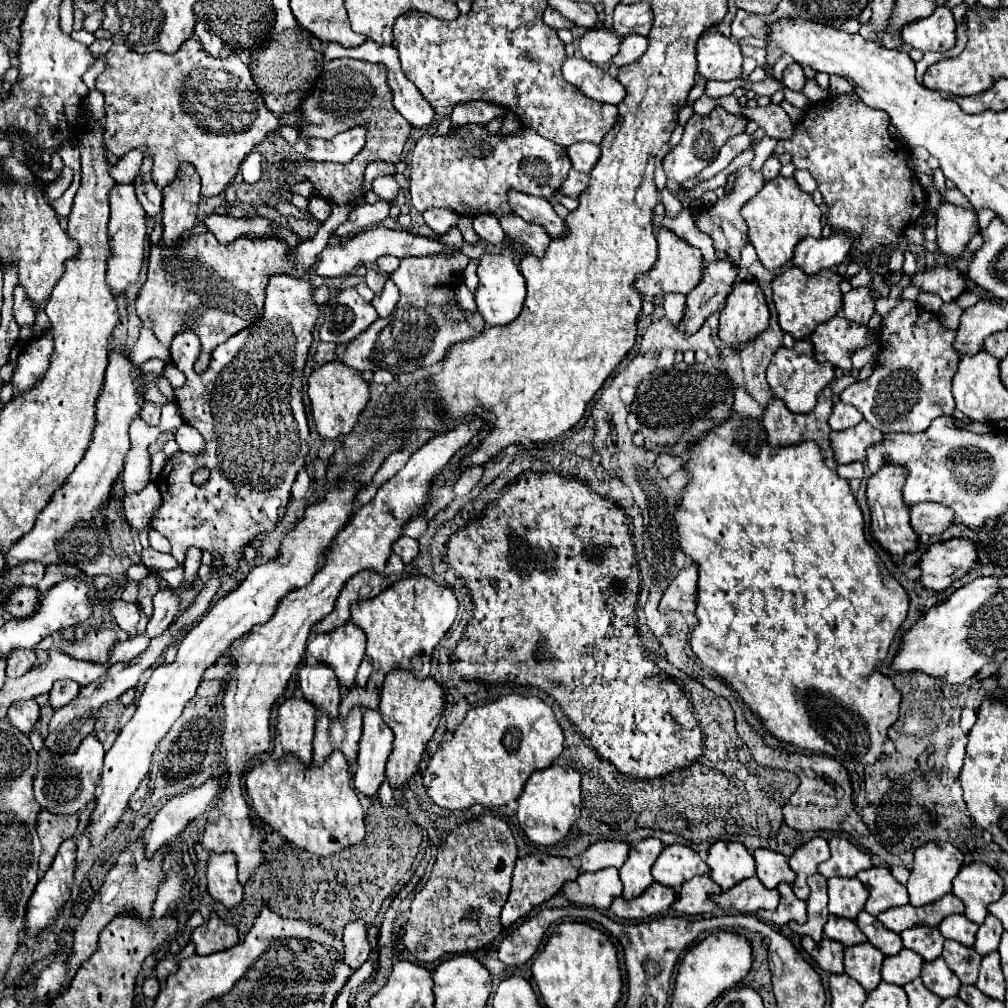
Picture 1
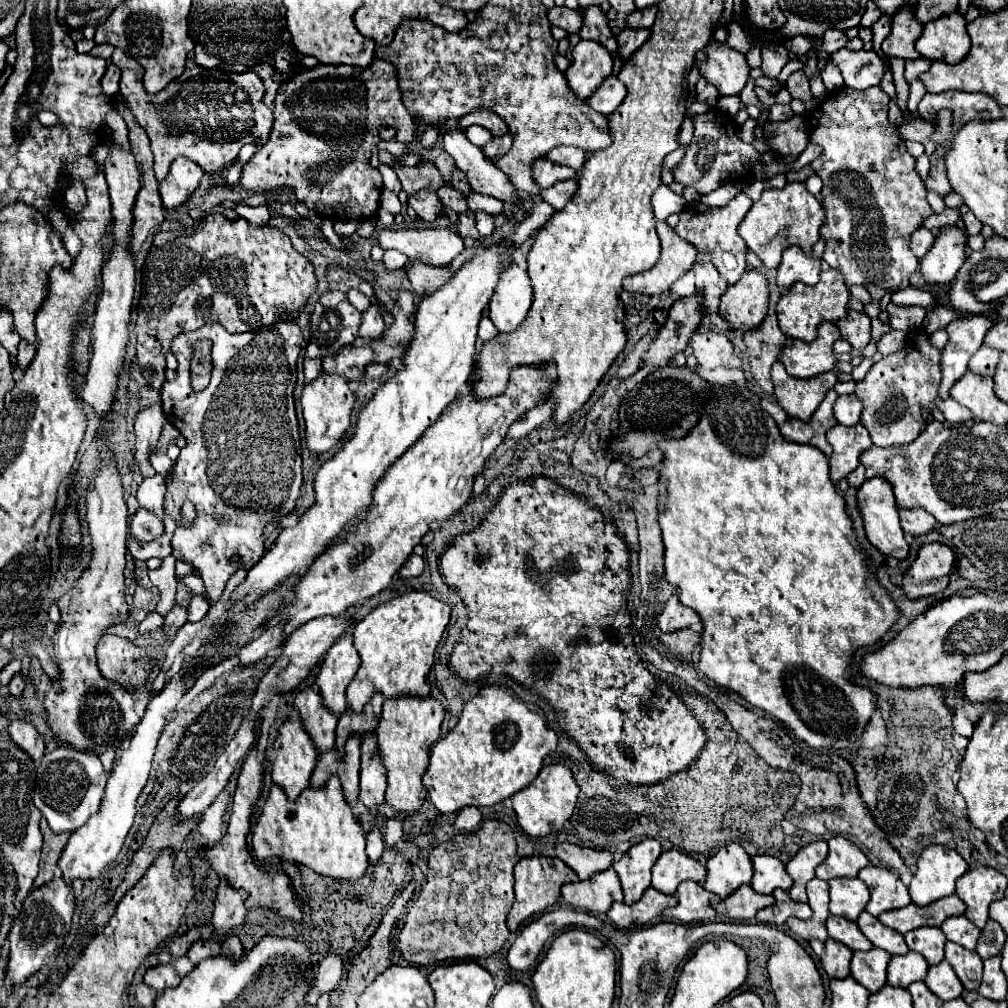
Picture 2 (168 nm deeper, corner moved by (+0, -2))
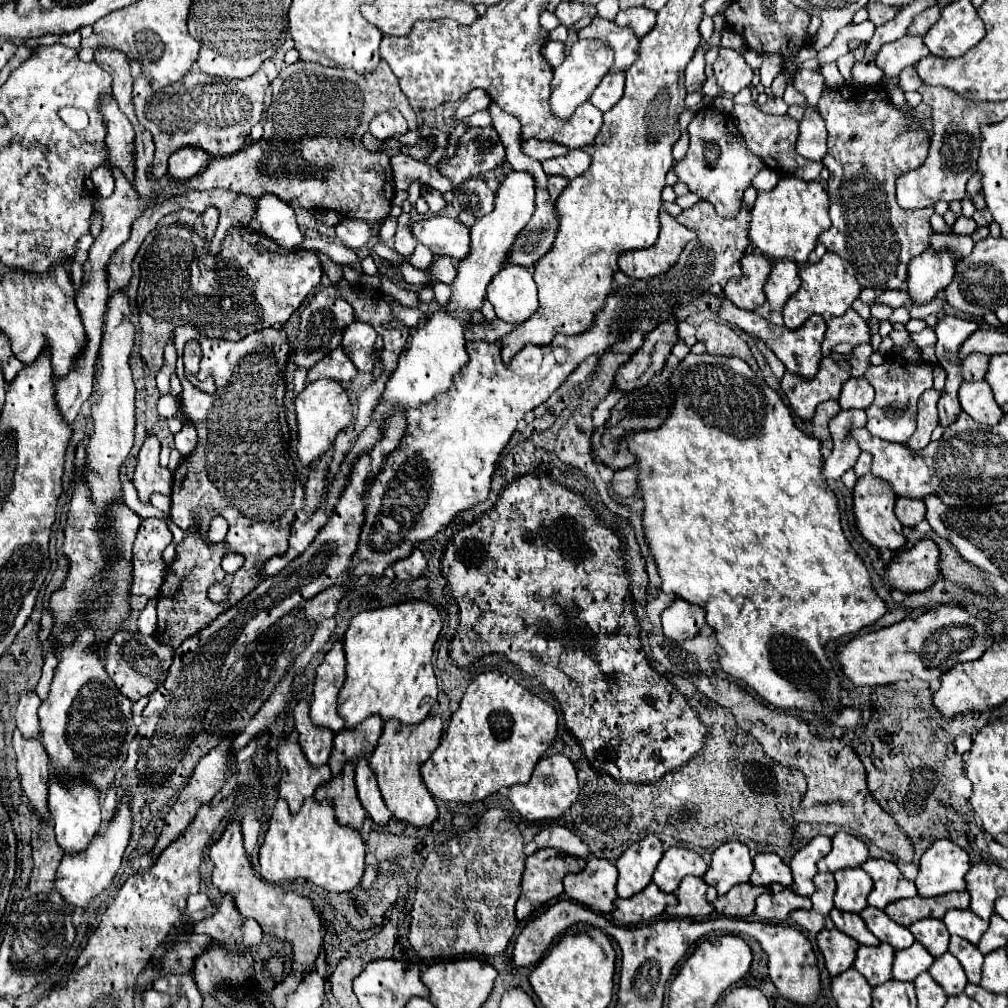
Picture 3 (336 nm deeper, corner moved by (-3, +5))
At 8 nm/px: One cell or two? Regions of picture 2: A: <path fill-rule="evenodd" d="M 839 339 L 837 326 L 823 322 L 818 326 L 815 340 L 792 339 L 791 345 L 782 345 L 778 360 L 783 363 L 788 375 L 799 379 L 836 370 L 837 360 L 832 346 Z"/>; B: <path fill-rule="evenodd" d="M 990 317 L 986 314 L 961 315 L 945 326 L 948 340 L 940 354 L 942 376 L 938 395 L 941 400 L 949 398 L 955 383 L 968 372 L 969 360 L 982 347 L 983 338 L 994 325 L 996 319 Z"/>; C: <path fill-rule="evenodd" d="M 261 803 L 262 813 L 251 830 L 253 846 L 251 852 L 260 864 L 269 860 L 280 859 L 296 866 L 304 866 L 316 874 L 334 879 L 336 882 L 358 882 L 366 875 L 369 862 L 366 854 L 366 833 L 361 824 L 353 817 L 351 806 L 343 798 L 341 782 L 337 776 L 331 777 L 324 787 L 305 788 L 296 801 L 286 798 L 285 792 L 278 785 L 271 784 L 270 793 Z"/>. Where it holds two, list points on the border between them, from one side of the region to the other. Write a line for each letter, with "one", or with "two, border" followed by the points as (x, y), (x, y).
A: one
B: one
C: one

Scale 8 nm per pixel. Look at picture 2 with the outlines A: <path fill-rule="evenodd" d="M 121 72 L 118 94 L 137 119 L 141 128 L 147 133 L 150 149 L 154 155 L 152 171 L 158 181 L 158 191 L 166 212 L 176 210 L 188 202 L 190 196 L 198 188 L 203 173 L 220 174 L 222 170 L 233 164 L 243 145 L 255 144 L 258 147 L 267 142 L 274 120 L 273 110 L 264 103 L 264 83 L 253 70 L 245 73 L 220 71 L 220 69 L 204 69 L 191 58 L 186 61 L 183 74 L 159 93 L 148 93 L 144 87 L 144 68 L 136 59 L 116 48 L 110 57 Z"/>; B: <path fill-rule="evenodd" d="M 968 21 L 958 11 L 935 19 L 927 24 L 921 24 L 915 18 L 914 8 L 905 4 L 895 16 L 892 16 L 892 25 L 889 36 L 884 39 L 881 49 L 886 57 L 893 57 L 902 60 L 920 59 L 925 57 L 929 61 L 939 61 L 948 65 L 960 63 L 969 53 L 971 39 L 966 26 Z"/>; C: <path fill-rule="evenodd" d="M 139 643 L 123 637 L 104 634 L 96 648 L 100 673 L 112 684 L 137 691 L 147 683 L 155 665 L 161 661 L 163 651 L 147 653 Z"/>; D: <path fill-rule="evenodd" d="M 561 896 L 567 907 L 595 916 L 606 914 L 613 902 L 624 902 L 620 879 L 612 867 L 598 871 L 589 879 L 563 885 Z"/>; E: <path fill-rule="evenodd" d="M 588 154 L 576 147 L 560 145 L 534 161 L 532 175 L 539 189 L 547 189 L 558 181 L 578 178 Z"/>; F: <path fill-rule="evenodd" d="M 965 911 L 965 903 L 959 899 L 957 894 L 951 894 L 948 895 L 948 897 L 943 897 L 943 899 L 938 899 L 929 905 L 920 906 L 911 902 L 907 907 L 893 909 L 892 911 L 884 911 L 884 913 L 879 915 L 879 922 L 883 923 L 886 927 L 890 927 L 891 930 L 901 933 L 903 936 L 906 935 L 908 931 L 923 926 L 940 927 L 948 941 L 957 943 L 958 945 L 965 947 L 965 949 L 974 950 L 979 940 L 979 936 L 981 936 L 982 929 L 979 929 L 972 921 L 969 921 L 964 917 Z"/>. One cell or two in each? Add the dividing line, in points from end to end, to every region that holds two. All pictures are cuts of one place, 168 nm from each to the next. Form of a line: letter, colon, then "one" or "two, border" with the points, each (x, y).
A: two, border (203, 172), (192, 160), (180, 155), (169, 165), (166, 175), (158, 182)
B: two, border (924, 24), (921, 33), (914, 42), (914, 49), (921, 56)
C: one
D: one
E: two, border (544, 155), (557, 164), (571, 166), (578, 171)
F: two, border (963, 915), (948, 917), (940, 926)

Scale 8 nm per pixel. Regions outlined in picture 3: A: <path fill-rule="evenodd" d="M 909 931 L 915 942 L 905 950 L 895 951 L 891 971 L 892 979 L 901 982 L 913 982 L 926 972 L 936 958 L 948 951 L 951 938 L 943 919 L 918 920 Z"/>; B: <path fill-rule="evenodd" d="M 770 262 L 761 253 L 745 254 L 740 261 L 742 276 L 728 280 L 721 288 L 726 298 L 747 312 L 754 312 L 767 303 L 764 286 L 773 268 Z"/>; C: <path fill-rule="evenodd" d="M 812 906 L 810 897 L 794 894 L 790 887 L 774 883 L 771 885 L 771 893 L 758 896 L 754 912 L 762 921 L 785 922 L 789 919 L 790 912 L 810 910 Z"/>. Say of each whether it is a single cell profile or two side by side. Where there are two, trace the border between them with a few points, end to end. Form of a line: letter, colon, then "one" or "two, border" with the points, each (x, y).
A: two, border (915, 941), (918, 941), (934, 959)
B: one
C: one

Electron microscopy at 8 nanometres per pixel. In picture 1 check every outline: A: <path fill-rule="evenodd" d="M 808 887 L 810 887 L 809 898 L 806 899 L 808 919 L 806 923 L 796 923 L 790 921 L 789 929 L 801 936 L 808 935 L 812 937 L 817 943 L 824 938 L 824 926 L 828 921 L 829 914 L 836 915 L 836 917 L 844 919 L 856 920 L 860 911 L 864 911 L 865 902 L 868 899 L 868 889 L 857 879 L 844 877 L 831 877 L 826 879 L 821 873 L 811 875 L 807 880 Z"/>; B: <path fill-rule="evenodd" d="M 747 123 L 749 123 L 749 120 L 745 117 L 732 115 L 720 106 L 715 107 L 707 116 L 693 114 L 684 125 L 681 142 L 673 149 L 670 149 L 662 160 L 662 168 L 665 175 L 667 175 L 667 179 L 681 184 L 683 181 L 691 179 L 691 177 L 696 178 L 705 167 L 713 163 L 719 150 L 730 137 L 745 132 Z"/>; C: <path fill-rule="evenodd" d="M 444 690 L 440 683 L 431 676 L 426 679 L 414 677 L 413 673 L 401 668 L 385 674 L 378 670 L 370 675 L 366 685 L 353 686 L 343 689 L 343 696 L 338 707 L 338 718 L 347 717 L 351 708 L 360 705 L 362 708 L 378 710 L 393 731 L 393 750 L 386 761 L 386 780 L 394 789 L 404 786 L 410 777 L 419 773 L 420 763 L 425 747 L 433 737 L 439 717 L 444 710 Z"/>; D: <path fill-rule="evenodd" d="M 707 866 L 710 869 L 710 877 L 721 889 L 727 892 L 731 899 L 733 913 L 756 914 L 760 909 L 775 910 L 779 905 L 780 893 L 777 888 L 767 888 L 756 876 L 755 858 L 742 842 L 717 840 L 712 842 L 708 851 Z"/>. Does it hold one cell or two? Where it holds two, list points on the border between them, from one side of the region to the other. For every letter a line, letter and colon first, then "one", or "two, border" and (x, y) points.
A: two, border (828, 880), (827, 909), (830, 913)
B: one
C: two, border (386, 674), (380, 689), (378, 709)
D: two, border (755, 876), (753, 875), (737, 882), (726, 891)

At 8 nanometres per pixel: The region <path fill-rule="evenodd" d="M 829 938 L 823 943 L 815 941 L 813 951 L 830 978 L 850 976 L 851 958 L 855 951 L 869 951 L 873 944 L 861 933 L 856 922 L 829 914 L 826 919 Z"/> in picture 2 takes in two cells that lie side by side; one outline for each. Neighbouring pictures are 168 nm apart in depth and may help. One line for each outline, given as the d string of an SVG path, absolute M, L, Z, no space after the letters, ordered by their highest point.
M829 914L829 918L826 919L826 928L829 938L843 943L853 952L873 949L873 944L861 933L856 922Z
M828 938L823 943L815 941L812 950L821 960L821 966L830 978L845 979L845 977L850 976L853 951L849 947L835 941L835 939Z

